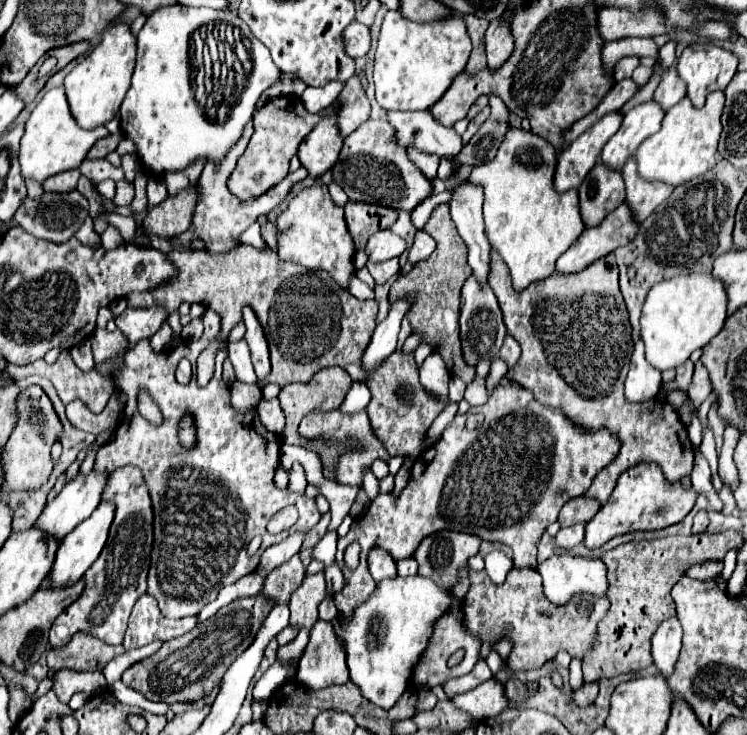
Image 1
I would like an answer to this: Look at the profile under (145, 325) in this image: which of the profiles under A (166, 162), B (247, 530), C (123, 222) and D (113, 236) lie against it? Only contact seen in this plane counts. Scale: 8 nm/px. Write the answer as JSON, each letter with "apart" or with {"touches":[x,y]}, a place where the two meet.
{"A":"apart","B":{"touches":[137,342]},"C":"apart","D":"apart"}

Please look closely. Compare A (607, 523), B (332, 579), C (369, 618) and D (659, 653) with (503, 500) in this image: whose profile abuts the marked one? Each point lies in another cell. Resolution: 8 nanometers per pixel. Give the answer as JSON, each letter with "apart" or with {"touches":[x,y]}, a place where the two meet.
{"A":"apart","B":{"touches":[343,580]},"C":{"touches":[359,605]},"D":"apart"}

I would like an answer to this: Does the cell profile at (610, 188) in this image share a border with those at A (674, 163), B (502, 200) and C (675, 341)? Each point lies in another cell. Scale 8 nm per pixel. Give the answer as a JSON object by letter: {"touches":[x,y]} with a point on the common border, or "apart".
{"A":"apart","B":{"touches":[579,209]},"C":"apart"}

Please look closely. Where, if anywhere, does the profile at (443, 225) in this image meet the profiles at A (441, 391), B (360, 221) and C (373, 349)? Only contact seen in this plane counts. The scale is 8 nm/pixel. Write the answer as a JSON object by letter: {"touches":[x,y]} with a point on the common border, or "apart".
{"A":{"touches":[444,363]},"B":"apart","C":{"touches":[402,298]}}

